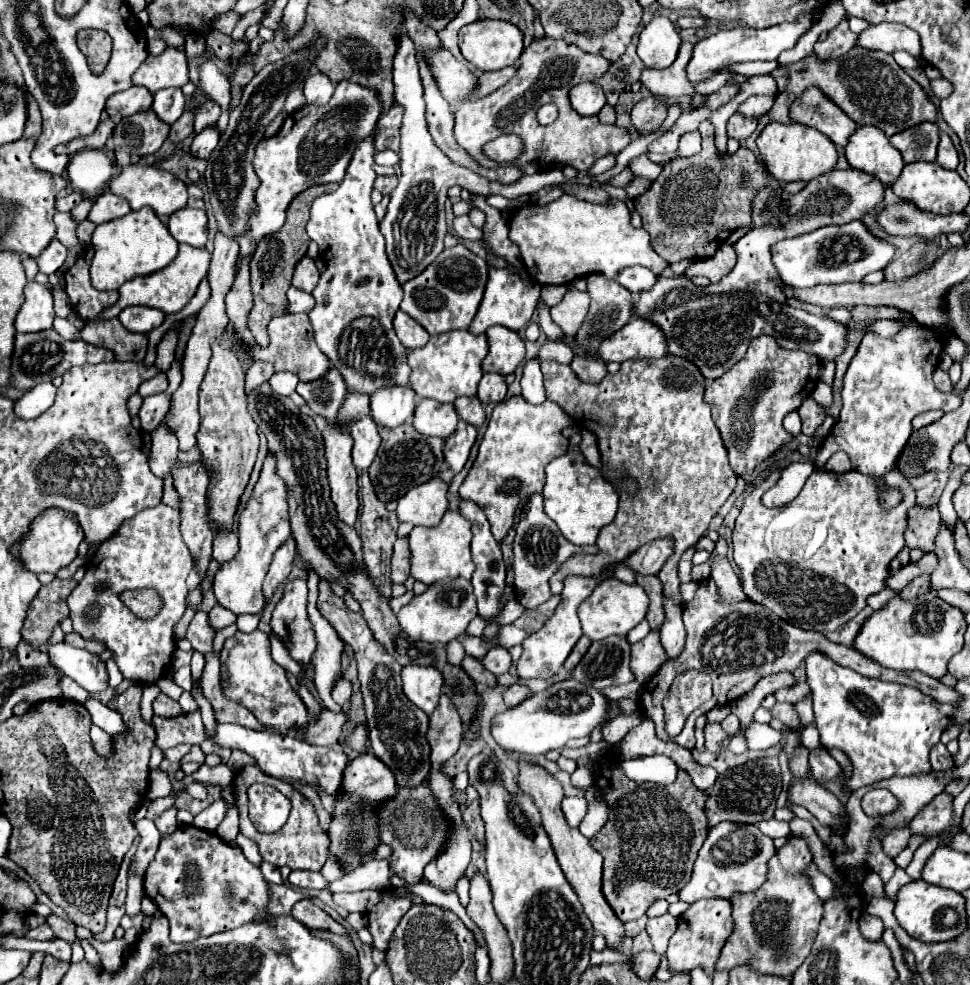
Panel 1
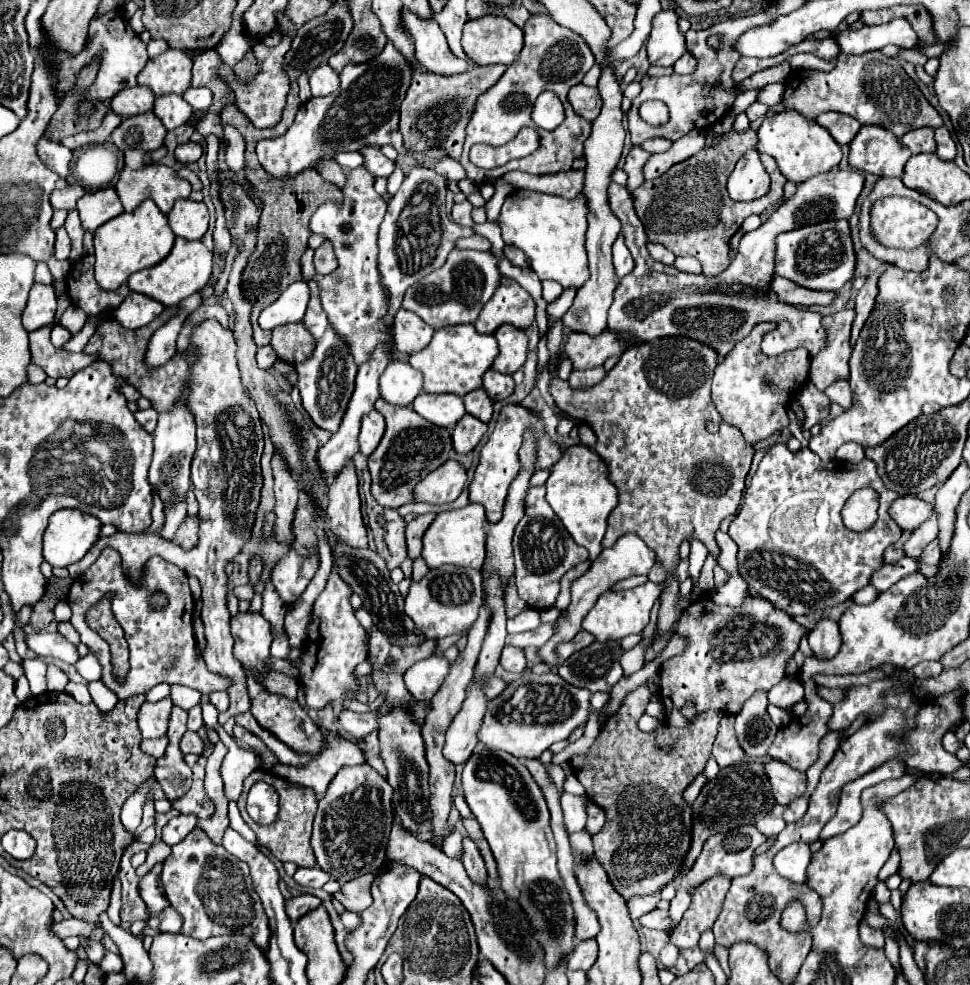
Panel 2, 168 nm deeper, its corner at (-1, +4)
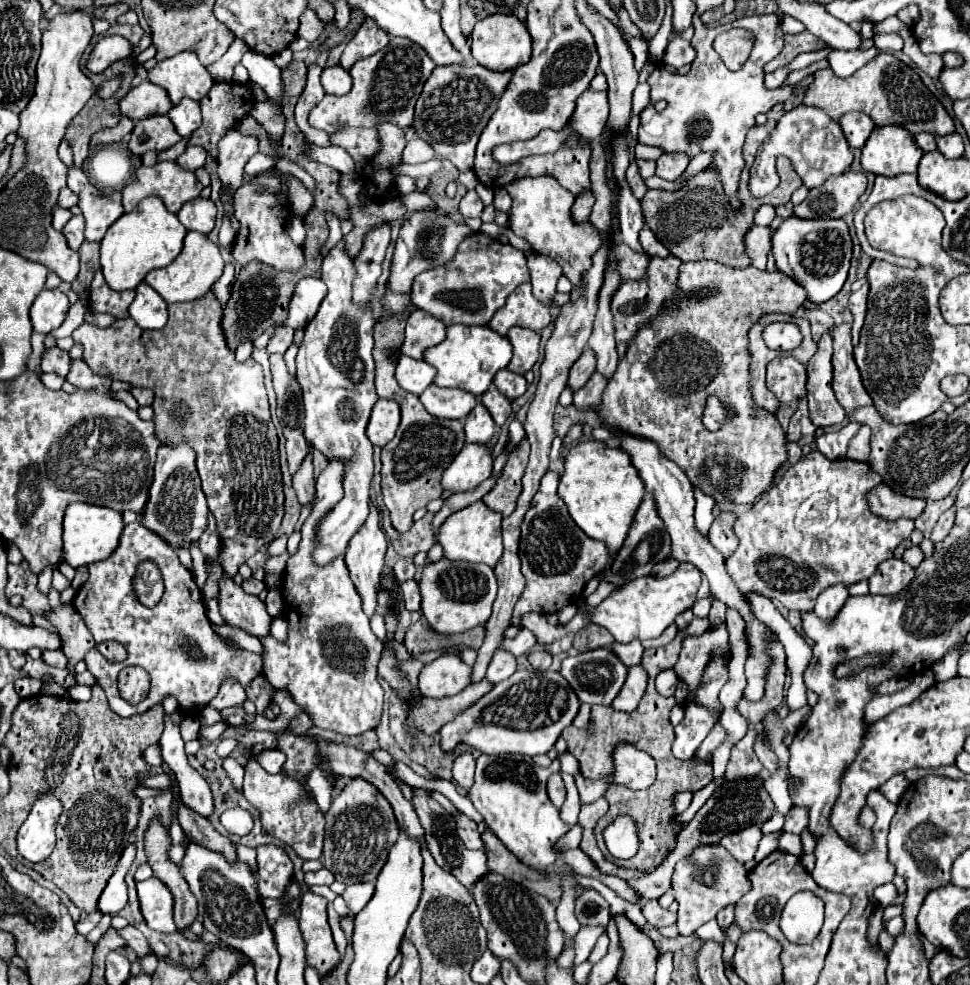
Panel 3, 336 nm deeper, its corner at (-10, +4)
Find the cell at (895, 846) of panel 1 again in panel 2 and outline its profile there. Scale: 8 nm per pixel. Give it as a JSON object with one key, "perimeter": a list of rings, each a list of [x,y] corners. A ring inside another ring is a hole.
{"perimeter":[[[893,850],[891,856],[889,856],[889,860],[885,862],[885,866],[883,866],[881,872],[879,872],[879,880],[885,882],[885,880],[887,880],[891,874],[895,874],[895,872],[897,872],[897,852]]]}

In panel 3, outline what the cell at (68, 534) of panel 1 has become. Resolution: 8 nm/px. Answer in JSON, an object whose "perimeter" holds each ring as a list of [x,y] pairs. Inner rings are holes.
{"perimeter":[[[70,504],[64,514],[64,562],[78,568],[84,564],[92,564],[98,560],[108,558],[114,548],[118,546],[118,538],[122,534],[122,514],[104,506],[92,506],[92,504]]]}

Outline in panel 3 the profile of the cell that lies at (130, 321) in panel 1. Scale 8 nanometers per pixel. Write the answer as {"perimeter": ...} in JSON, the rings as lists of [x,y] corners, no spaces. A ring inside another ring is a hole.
{"perimeter":[[[142,282],[138,284],[136,298],[130,304],[130,318],[144,330],[160,330],[168,320],[166,302],[154,288]]]}

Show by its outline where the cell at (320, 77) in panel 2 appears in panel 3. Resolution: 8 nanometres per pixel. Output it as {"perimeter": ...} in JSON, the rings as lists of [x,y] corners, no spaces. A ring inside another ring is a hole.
{"perimeter":[[[328,66],[322,72],[322,86],[324,86],[326,94],[344,96],[352,88],[352,78],[350,78],[348,70],[344,70],[342,66]]]}

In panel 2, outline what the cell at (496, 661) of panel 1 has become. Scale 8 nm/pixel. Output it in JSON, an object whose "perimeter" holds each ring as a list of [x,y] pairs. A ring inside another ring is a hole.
{"perimeter":[[[505,646],[499,662],[503,664],[505,670],[511,670],[511,672],[523,672],[527,668],[525,652],[521,648],[515,648],[515,646]]]}

